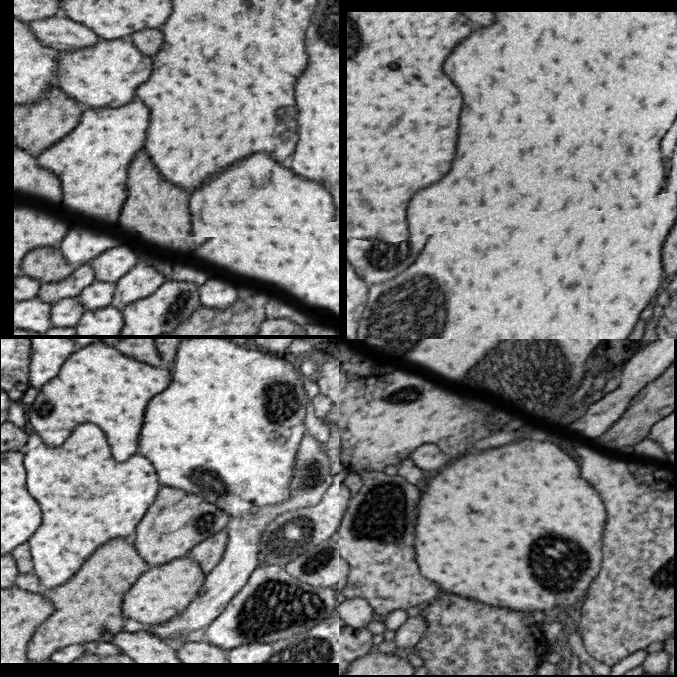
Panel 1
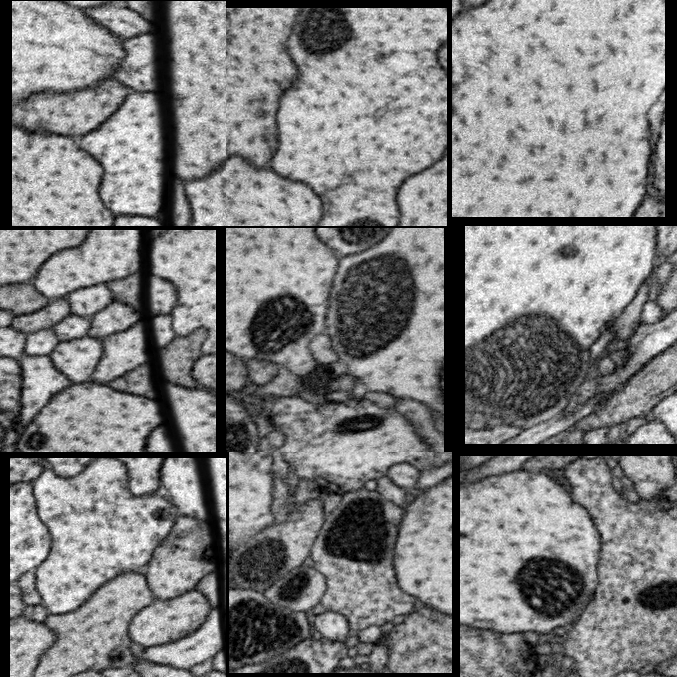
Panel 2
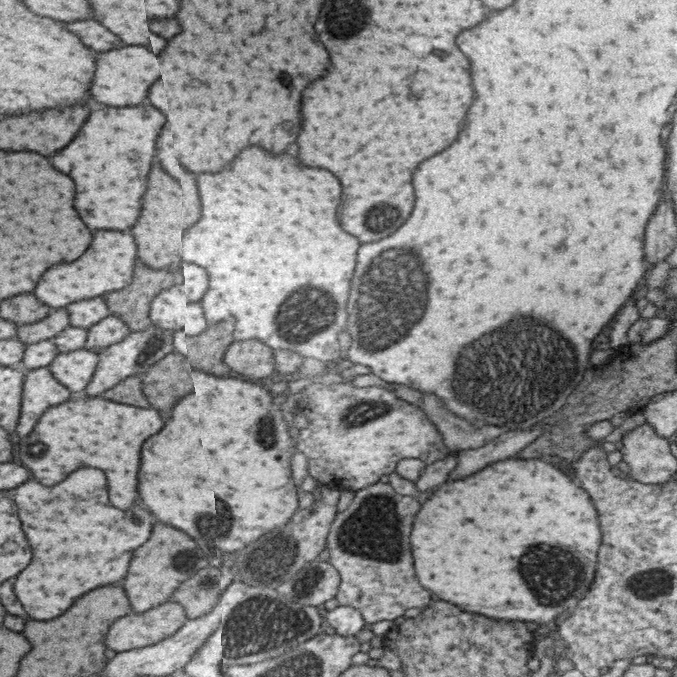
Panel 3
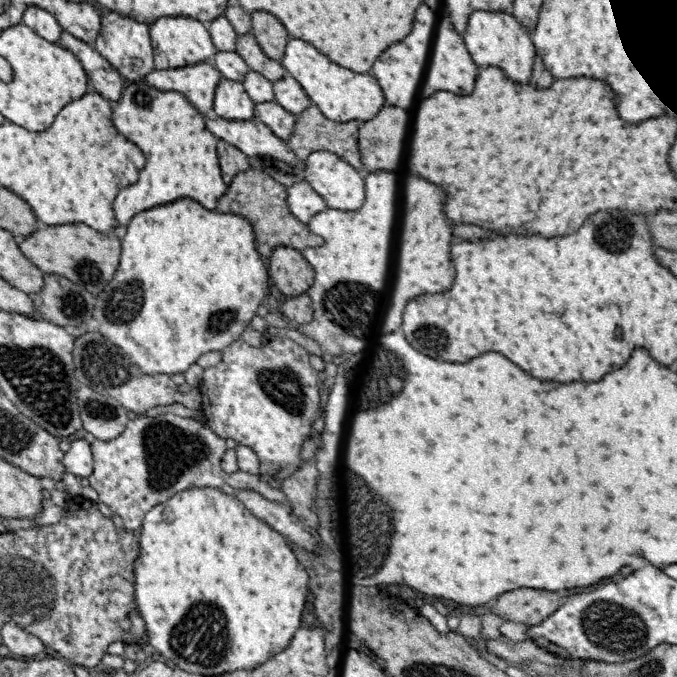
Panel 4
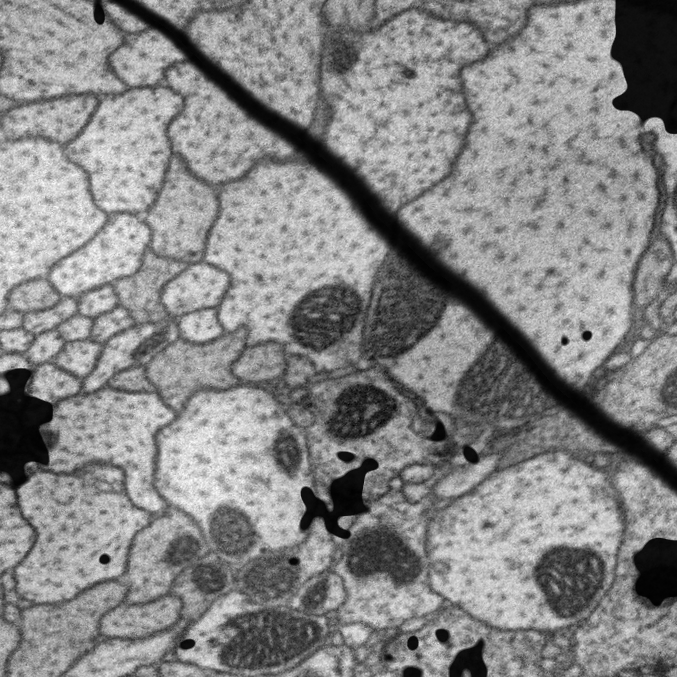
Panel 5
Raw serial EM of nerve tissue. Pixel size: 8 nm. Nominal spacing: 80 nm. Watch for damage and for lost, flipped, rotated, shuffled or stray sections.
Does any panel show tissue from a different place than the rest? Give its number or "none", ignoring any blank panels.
none

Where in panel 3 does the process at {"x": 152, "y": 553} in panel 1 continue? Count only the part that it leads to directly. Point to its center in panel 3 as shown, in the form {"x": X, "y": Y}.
{"x": 169, "y": 557}

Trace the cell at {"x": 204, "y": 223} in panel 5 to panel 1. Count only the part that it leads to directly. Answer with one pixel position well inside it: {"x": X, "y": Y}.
{"x": 147, "y": 199}

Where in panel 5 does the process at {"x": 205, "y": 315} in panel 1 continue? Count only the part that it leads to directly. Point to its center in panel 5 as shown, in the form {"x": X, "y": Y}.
{"x": 178, "y": 369}

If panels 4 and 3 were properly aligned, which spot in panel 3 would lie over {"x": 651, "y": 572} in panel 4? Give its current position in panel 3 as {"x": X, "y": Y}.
{"x": 673, "y": 118}

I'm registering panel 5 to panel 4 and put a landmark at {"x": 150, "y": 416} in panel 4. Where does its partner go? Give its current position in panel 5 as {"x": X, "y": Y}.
{"x": 339, "y": 547}

